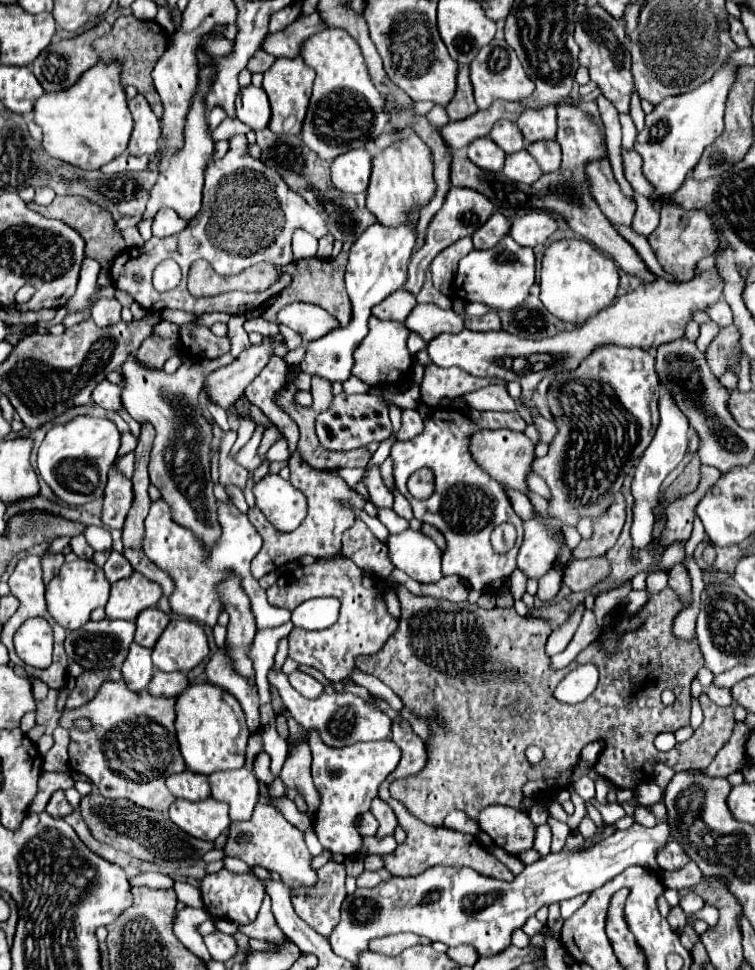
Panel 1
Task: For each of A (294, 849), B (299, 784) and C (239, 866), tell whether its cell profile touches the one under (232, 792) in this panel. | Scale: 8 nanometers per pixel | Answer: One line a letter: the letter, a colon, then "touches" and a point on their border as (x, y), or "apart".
A: touches (249, 817)
B: apart
C: apart

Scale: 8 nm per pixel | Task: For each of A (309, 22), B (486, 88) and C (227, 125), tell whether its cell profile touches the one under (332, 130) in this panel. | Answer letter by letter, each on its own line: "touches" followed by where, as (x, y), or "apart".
A: touches (309, 37)
B: apart
C: apart

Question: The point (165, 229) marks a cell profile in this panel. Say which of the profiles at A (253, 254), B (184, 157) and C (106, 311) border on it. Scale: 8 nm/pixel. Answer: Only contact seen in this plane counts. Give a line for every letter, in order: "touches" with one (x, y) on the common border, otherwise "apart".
A: touches (171, 234)
B: touches (174, 211)
C: apart

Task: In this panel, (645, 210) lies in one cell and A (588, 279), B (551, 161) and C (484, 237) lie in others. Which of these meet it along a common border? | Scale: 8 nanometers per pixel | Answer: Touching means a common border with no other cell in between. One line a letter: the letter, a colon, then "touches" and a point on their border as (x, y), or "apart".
A: apart
B: apart
C: apart

